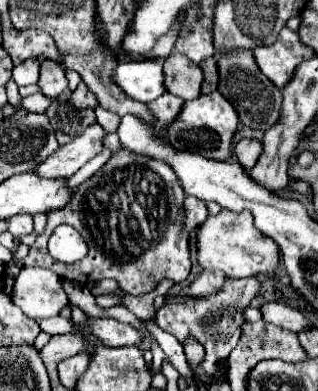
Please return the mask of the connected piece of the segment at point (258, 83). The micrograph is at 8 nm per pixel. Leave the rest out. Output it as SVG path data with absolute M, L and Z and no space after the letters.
M228 51L222 53L218 59L220 69L220 85L218 91L236 107L242 125L250 129L270 129L278 117L280 117L280 105L282 105L282 91L260 73L252 51Z

